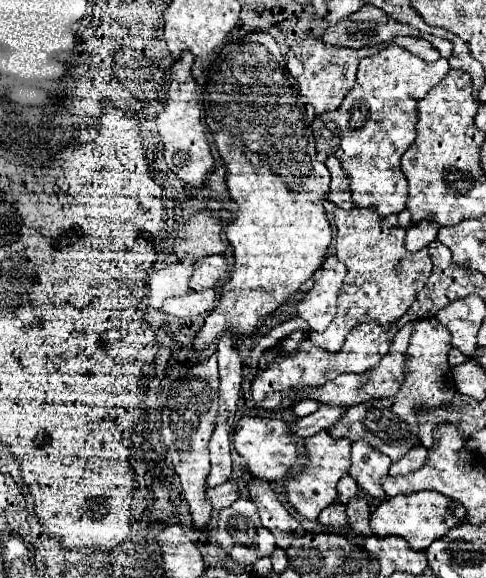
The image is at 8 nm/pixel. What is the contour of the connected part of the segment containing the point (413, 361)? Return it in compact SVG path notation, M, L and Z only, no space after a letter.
M433 317L415 321L413 335L405 353L407 367L401 391L387 399L349 407L339 417L339 423L335 423L335 427L331 427L331 431L327 433L335 439L347 437L351 441L365 441L377 451L389 455L391 461L399 461L413 445L419 443L415 407L441 407L447 405L455 395L451 367L447 363L449 349L451 349L451 335L443 325L439 325Z

